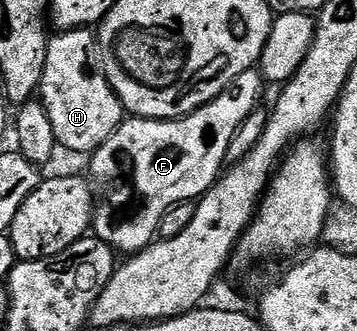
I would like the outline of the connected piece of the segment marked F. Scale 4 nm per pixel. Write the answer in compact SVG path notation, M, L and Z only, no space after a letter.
M253 67L238 75L234 84L228 86L213 101L194 110L190 115L173 121L155 121L134 116L125 119L118 131L114 131L114 135L110 135L110 139L106 139L106 143L102 143L102 147L90 157L92 173L97 181L95 184L100 184L108 192L109 201L109 205L104 205L101 209L99 206L95 210L95 236L111 245L113 250L121 254L124 252L124 255L135 255L157 240L166 211L176 205L195 202L216 184L225 168L224 160L228 157L228 148L231 147L236 132L243 127L244 120L259 107L264 88L266 82L259 68Z

